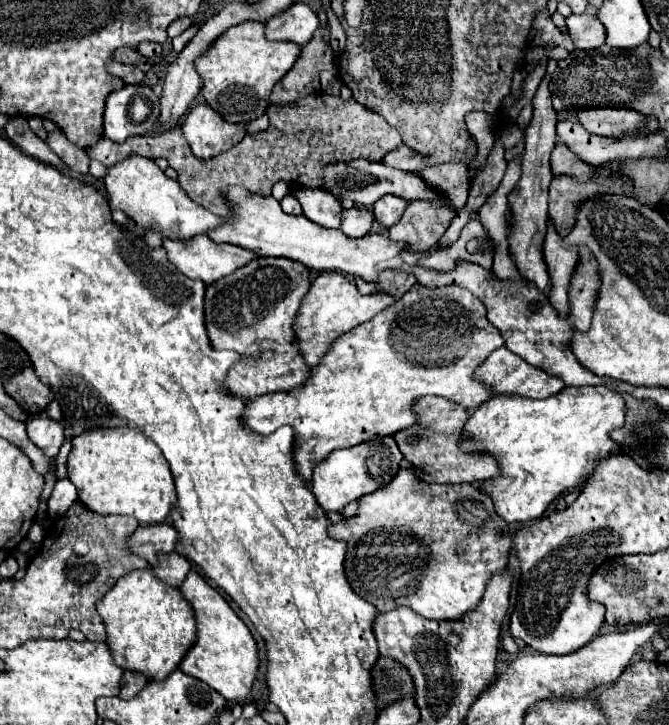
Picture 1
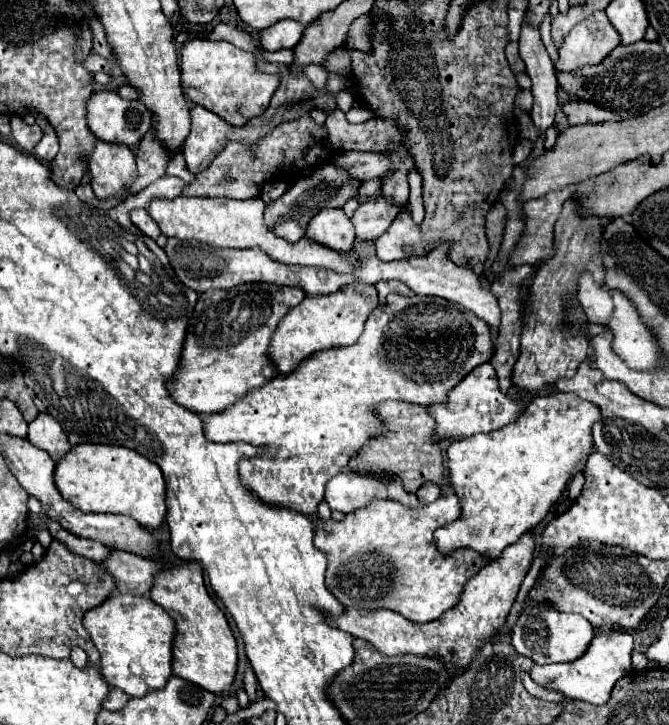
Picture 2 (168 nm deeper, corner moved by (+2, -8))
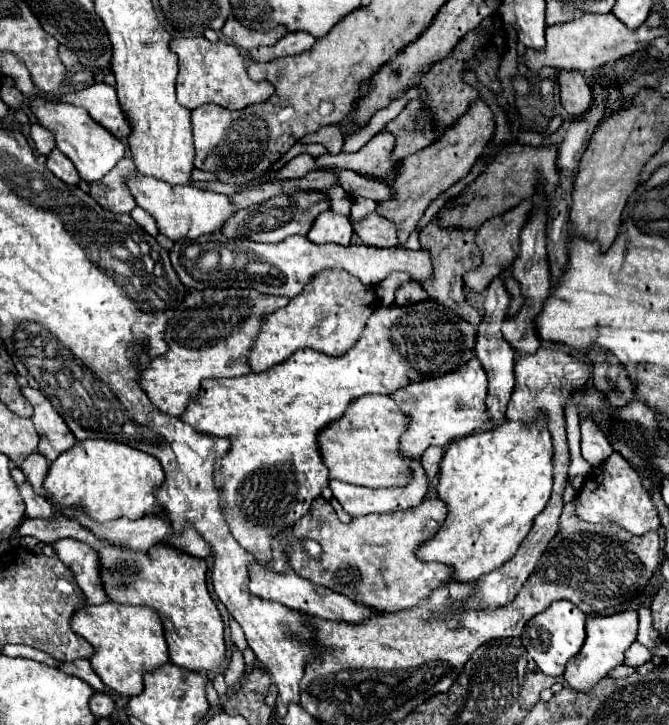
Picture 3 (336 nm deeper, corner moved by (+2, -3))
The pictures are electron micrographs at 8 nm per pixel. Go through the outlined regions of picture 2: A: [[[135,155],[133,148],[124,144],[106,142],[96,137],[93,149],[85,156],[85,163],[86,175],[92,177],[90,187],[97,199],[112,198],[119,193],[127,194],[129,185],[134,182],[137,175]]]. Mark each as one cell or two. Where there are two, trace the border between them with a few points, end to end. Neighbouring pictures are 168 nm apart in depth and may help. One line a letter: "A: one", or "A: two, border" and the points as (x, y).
A: one

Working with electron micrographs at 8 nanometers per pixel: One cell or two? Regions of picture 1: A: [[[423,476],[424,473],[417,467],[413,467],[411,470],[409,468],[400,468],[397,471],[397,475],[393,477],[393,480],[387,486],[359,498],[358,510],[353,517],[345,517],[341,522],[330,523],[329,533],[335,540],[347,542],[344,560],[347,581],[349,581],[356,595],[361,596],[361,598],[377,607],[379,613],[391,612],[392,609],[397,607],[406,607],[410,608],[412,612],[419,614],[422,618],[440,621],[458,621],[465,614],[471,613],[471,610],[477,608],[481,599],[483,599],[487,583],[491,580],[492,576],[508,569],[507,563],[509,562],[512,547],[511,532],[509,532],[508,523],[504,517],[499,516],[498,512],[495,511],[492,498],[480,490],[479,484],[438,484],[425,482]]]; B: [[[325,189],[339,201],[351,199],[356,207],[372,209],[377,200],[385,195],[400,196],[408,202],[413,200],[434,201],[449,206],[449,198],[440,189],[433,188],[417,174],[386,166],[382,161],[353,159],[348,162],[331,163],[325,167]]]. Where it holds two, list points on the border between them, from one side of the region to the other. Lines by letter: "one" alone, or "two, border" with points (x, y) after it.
A: one
B: one

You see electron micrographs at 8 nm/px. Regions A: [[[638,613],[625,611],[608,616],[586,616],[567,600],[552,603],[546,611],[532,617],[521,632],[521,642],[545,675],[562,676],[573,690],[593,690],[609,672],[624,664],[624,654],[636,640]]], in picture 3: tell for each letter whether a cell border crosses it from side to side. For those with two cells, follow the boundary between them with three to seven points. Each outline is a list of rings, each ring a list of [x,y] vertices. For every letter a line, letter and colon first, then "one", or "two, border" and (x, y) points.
A: two, border (587, 617), (585, 619), (585, 638), (583, 643), (578, 652), (564, 666), (562, 676)

